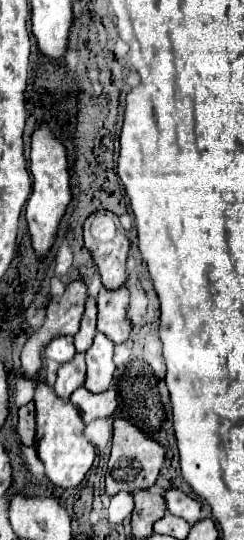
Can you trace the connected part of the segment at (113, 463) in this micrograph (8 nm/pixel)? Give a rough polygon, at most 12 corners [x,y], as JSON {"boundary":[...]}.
{"boundary":[[114,419],[106,493],[156,483],[166,447]]}

